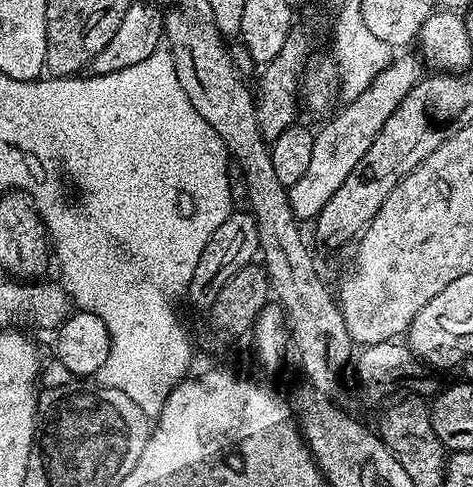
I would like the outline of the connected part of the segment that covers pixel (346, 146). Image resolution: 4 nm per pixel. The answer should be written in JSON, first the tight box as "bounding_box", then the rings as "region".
{"bounding_box":[287,52,421,222],"region":[[[411,52],[400,53],[403,54],[400,58],[399,55],[392,57],[391,63],[380,72],[377,80],[373,80],[373,84],[369,84],[369,88],[365,88],[365,92],[361,92],[361,96],[348,101],[344,105],[347,107],[336,118],[329,119],[320,130],[314,131],[315,139],[313,153],[309,155],[309,169],[296,184],[288,187],[287,192],[290,206],[298,221],[303,222],[305,218],[314,220],[319,217],[321,208],[329,204],[329,196],[333,196],[333,192],[337,192],[337,188],[345,184],[349,172],[357,168],[357,160],[361,160],[361,156],[369,152],[385,120],[393,116],[397,104],[401,104],[401,100],[405,100],[405,96],[409,96],[409,92],[418,84],[421,77],[420,59],[414,53],[411,53],[412,55],[407,53]]]}

